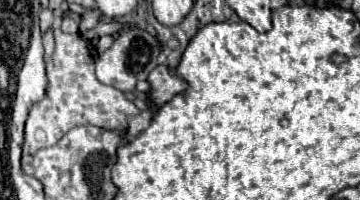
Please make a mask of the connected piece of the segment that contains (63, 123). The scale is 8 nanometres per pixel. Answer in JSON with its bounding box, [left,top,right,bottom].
[24,30,140,154]

